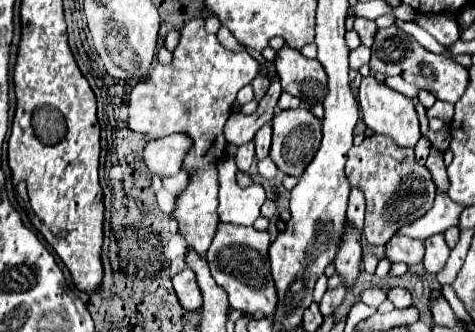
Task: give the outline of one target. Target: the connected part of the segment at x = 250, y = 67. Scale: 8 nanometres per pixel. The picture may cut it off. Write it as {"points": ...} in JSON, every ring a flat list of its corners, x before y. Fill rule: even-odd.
{"points":[[195,19,183,27,179,45,173,51,173,63,159,63,129,95,129,129,147,135,147,139,179,131,193,137,193,147,183,161,183,167,191,171,191,183,177,197,173,217,177,219,179,233,185,237,187,245,203,255,207,253,219,223,215,161,225,153,223,125,231,115,237,91,249,85,255,75,257,61,247,51,227,51,215,35,205,33,203,21]]}

